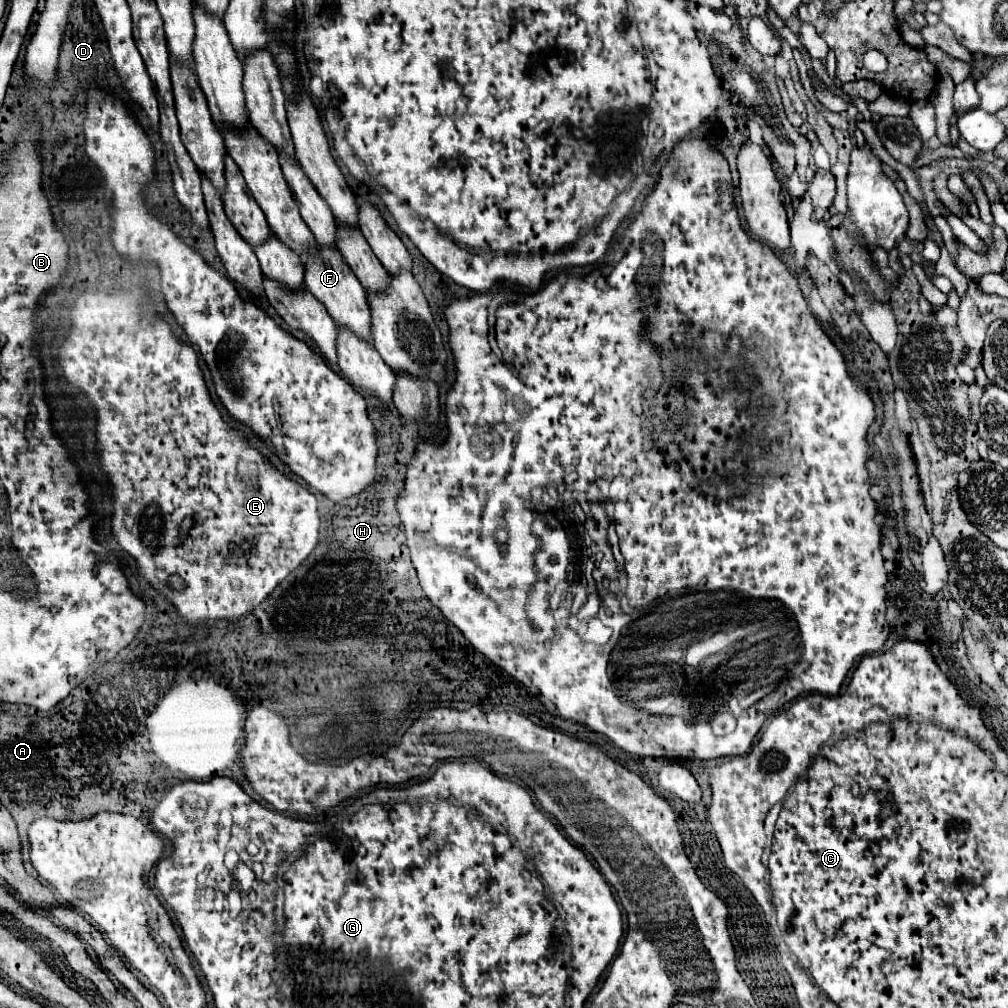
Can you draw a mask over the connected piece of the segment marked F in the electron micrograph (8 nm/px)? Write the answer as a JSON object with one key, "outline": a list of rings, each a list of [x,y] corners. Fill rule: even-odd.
{"outline":[[[319,249],[311,261],[305,265],[305,279],[303,283],[307,289],[327,307],[329,315],[339,325],[347,325],[357,333],[357,337],[371,341],[371,315],[367,307],[367,293],[363,293],[363,285],[359,285],[359,279],[355,273],[351,273],[351,267],[343,261],[341,253],[331,253],[331,249]]]}

